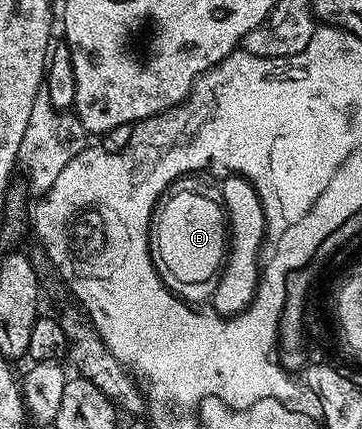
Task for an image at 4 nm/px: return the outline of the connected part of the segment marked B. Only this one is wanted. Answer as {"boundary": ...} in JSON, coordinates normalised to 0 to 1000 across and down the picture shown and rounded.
{"boundary":[[[492,417],[439,457],[417,494],[412,566],[417,606],[453,667],[519,704],[572,704],[599,676],[627,606],[627,499],[608,450],[533,417]]]}

